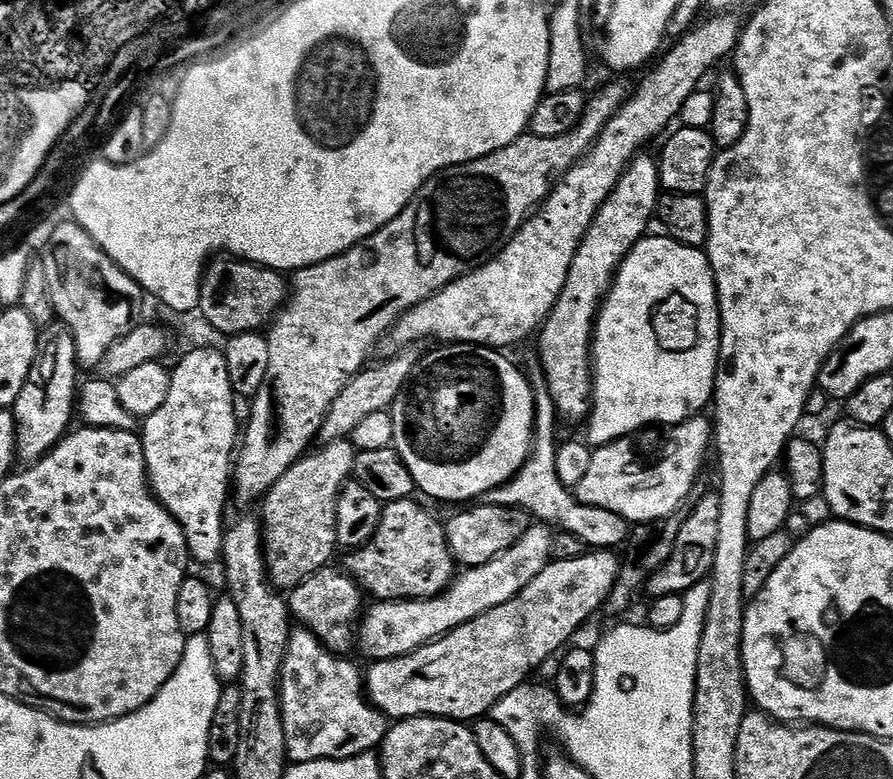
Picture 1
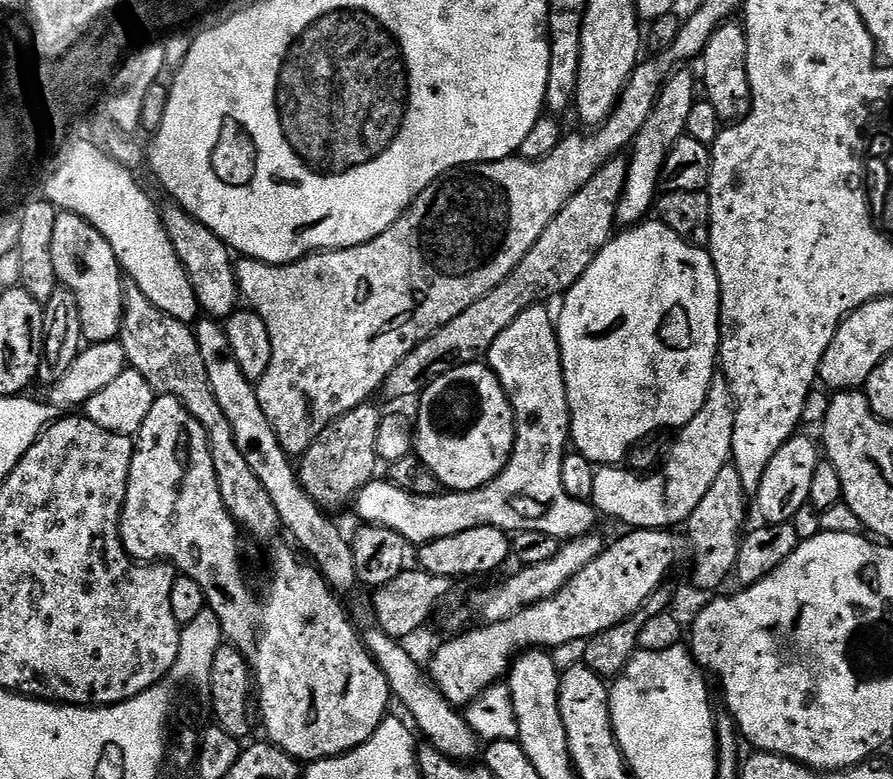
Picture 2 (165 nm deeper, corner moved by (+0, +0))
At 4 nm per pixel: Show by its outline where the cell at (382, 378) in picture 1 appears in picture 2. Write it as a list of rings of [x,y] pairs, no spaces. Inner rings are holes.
[[[623,155],[613,156],[607,160],[600,169],[562,206],[562,210],[542,230],[542,238],[534,242],[532,249],[518,262],[518,266],[507,278],[490,294],[486,294],[474,306],[462,310],[458,318],[454,318],[446,326],[442,326],[432,335],[427,336],[420,345],[384,379],[383,395],[388,395],[392,400],[400,400],[403,396],[419,397],[420,393],[431,380],[449,372],[451,368],[459,364],[475,364],[483,361],[488,355],[490,346],[528,308],[543,305],[544,300],[551,296],[563,297],[569,292],[586,274],[590,262],[602,251],[612,240],[617,231],[616,215],[618,214],[618,202],[624,198],[624,187],[626,186],[626,174],[628,173],[628,161]]]

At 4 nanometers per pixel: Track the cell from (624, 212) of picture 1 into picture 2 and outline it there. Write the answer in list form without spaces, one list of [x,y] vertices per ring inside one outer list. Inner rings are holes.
[[[678,70],[662,86],[662,90],[654,102],[654,110],[650,110],[650,118],[646,118],[642,130],[638,130],[635,140],[630,145],[632,156],[630,155],[627,159],[628,173],[626,174],[624,198],[618,202],[617,225],[635,226],[653,211],[656,197],[661,191],[662,166],[666,162],[674,142],[678,142],[678,138],[685,136],[690,110],[693,110],[697,101],[698,80],[697,77],[695,80],[688,70]]]

